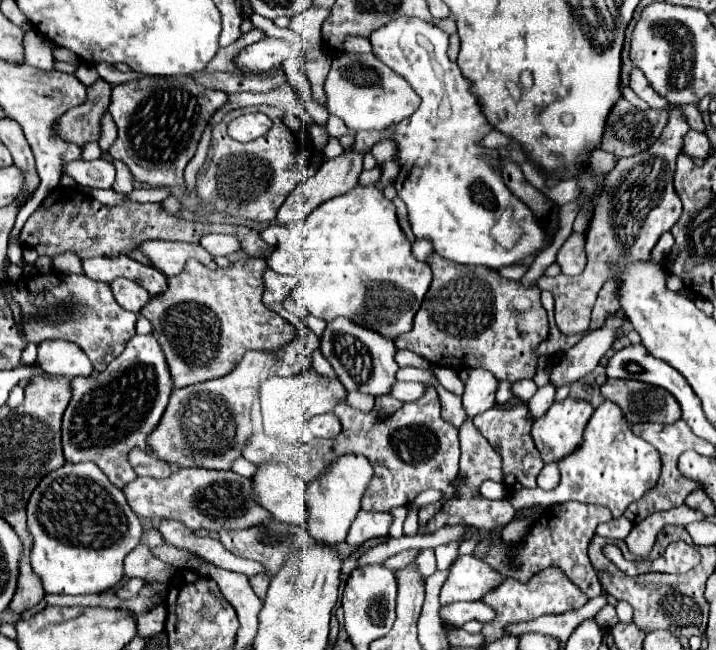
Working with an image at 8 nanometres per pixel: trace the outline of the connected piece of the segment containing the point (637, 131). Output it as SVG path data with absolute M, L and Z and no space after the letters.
M621 98L607 118L601 148L611 152L615 158L635 156L647 150L661 136L665 124L665 112L637 110Z

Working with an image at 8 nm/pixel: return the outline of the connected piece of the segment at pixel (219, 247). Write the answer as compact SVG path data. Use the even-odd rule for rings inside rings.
M207 234L201 238L201 244L213 254L213 256L229 256L235 254L241 248L239 240L235 236L227 236L227 234Z

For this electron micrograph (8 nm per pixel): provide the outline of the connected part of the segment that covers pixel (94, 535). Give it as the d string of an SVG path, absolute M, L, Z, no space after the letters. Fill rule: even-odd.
M65 462L59 470L47 474L29 498L27 524L33 536L31 566L41 578L47 594L97 594L113 588L123 578L125 556L139 544L143 532L143 526L131 512L123 492L91 462Z

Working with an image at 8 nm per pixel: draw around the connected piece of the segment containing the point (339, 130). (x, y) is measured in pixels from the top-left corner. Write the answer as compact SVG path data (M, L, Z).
M329 116L329 122L327 122L327 132L331 134L331 136L337 136L337 138L341 138L343 134L347 134L349 130L347 130L347 126L339 120L339 118L335 118L335 116Z

